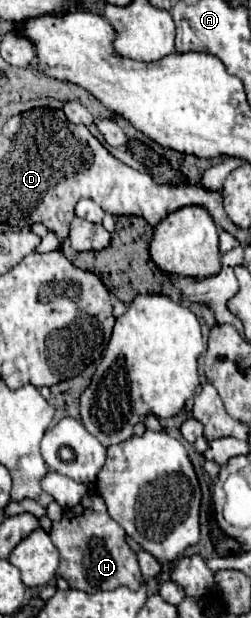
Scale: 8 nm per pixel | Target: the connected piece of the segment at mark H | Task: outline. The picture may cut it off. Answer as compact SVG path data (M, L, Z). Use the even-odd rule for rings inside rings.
M98 490L84 496L78 506L64 510L62 518L52 524L50 536L60 550L58 574L68 580L70 588L94 592L130 586L130 590L138 590L144 584L136 554L126 542L126 532L116 520L110 518Z

